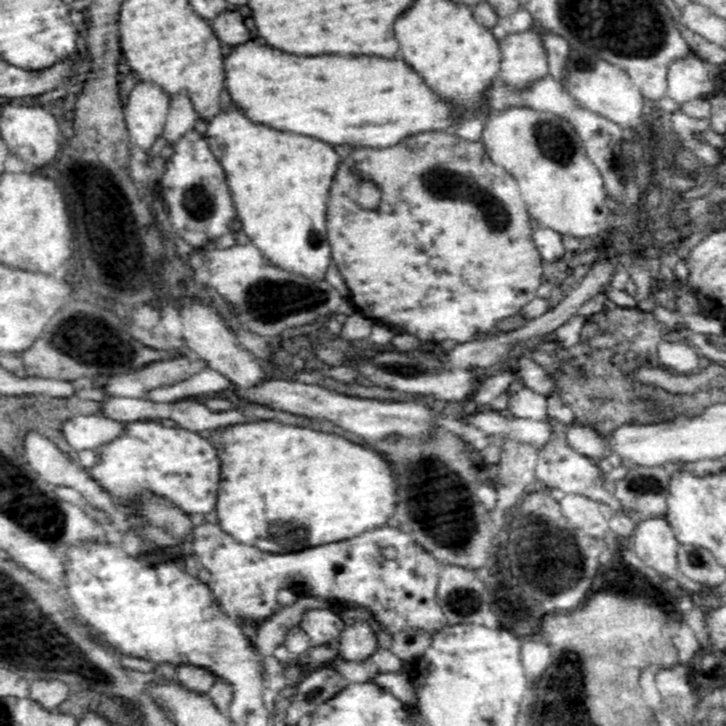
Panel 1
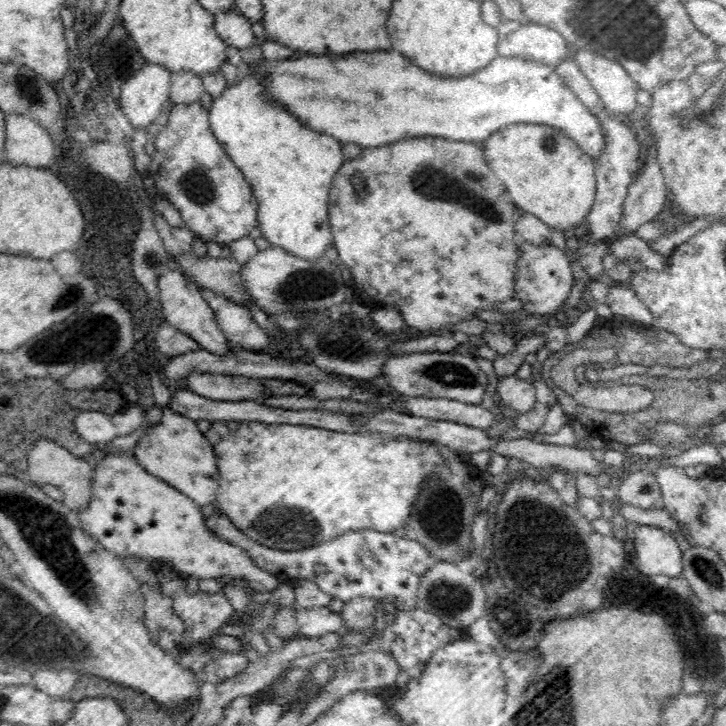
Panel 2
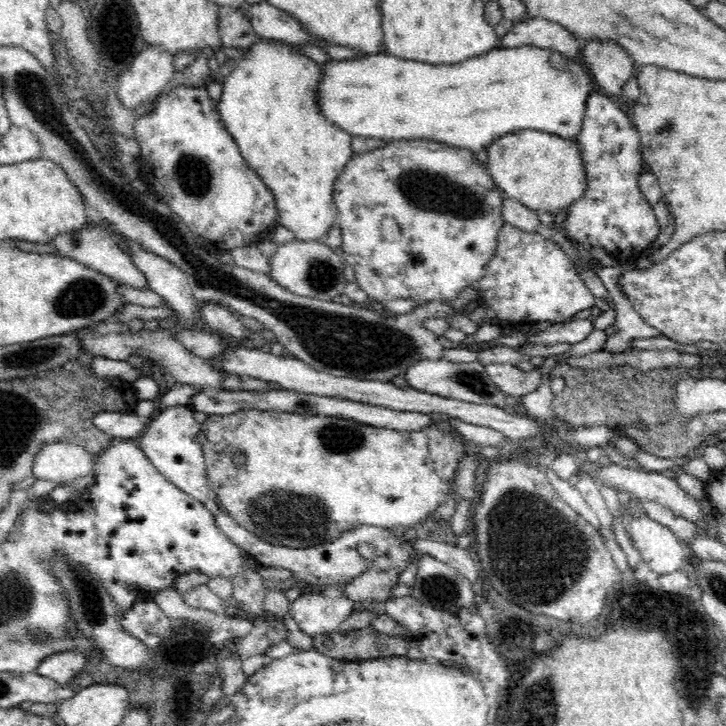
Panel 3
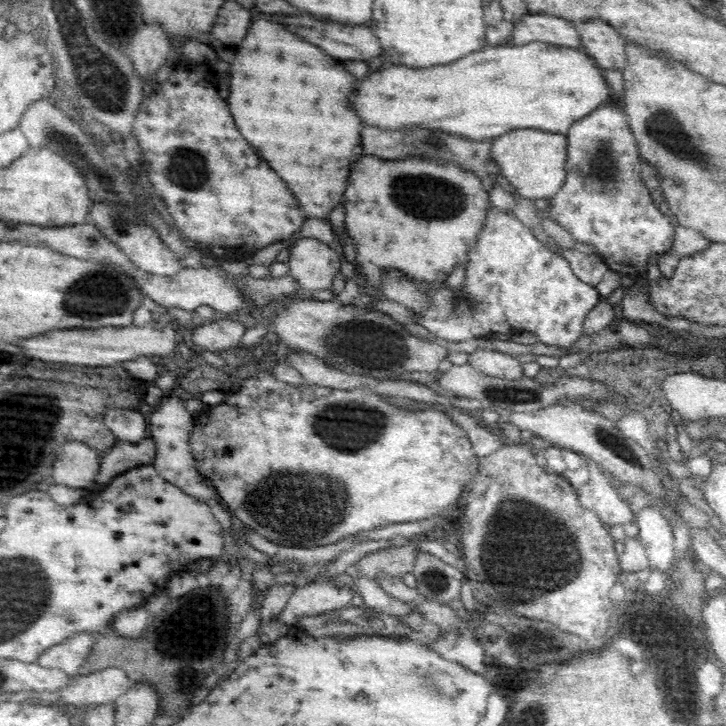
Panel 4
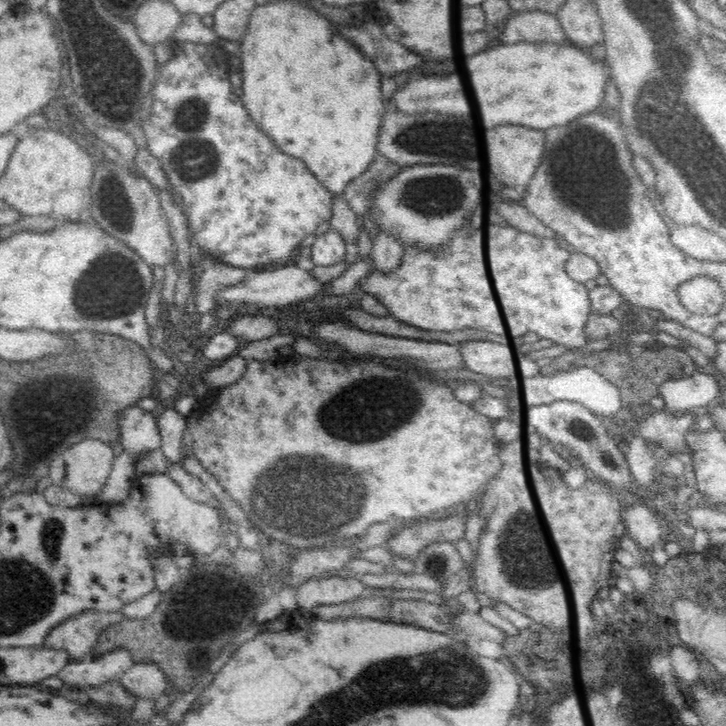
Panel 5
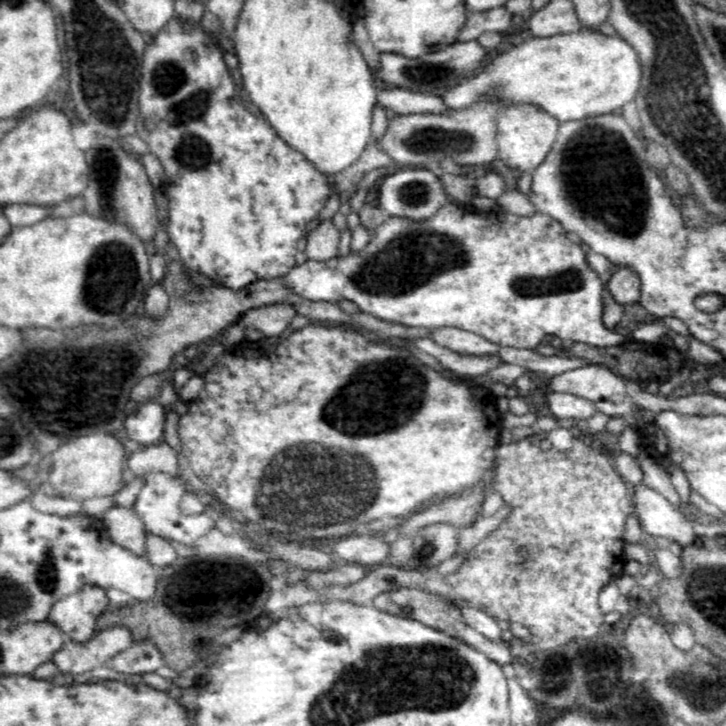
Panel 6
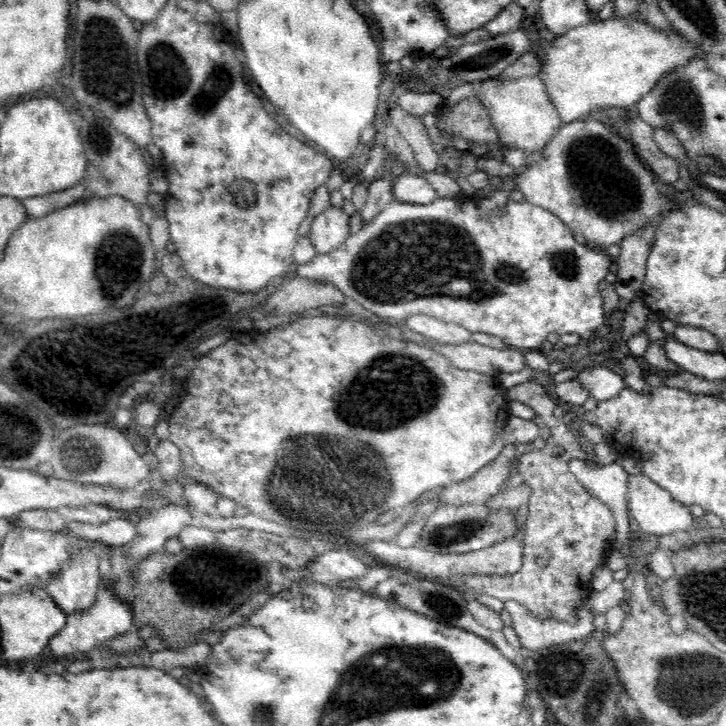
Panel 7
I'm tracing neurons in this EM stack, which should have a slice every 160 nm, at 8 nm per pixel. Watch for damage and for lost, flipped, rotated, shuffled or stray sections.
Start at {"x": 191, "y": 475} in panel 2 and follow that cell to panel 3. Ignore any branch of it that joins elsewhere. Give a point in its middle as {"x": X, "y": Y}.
{"x": 173, "y": 442}

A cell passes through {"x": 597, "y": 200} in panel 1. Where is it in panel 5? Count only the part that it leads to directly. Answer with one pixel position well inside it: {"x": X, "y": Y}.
{"x": 514, "y": 152}

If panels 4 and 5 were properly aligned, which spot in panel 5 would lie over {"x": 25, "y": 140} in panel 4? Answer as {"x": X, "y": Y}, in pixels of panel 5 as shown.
{"x": 29, "y": 139}

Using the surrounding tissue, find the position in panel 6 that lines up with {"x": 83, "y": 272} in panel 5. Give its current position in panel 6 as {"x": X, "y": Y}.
{"x": 79, "y": 273}

